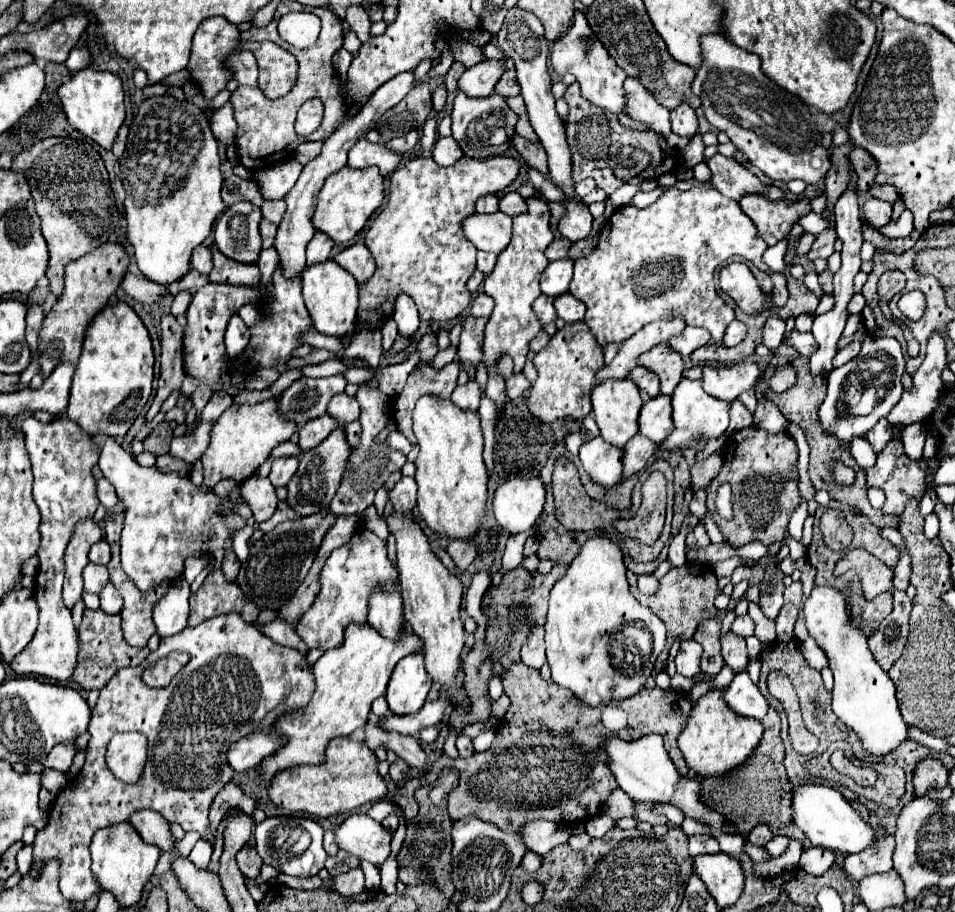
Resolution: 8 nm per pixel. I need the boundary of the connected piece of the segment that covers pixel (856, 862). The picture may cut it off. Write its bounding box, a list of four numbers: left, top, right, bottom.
[841,837,895,881]

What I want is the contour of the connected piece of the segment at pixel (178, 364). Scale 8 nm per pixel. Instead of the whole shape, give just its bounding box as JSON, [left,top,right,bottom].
[147,313,183,421]

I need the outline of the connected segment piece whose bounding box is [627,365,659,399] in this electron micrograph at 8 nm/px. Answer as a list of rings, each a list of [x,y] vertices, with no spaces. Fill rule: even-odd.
[[[637,365],[627,377],[641,389],[641,393],[645,395],[645,399],[651,399],[651,397],[659,395],[659,379],[649,369],[643,369],[643,367]]]

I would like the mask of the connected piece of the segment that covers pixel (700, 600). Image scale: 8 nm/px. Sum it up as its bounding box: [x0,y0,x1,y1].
[627,563,721,671]

